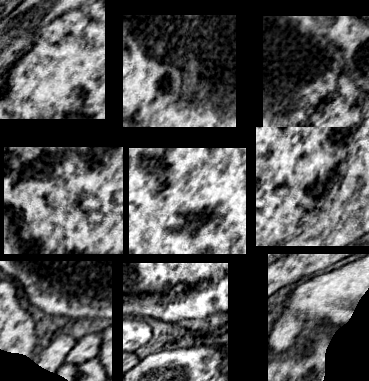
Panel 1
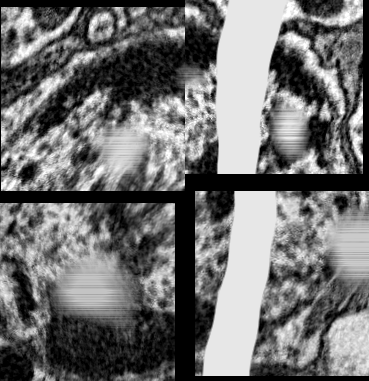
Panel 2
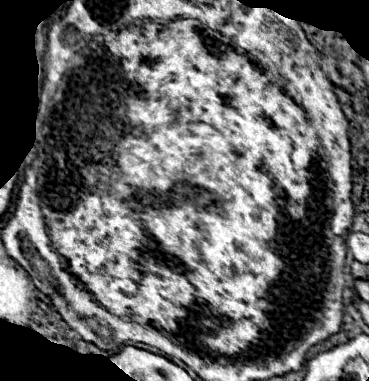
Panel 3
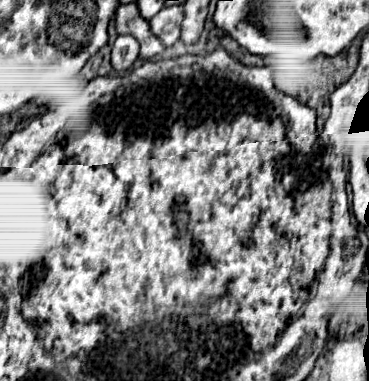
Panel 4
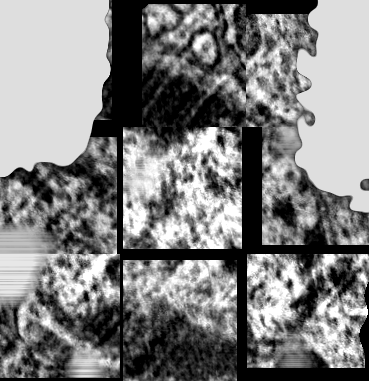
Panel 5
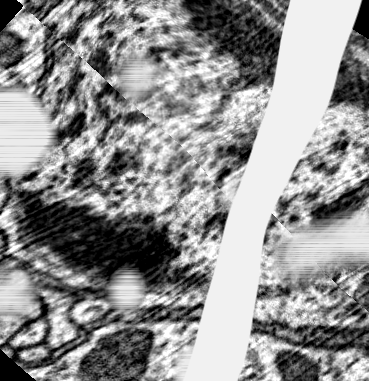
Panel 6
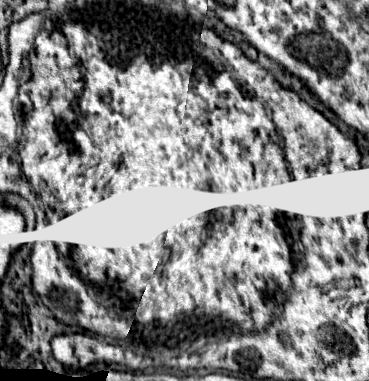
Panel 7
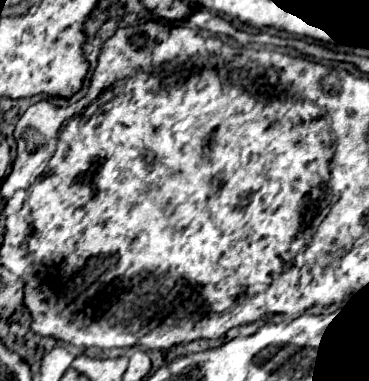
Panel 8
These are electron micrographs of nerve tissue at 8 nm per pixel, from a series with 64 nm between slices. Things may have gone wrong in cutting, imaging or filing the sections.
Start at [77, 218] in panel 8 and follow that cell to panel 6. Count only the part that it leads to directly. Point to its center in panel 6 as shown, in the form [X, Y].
[133, 227]

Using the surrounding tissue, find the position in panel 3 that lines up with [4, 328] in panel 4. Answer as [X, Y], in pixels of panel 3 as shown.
[179, 1]

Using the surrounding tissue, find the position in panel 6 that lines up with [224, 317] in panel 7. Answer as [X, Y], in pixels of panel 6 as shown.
[359, 102]

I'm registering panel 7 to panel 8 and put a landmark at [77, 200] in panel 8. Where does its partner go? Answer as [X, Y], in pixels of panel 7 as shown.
[66, 103]

